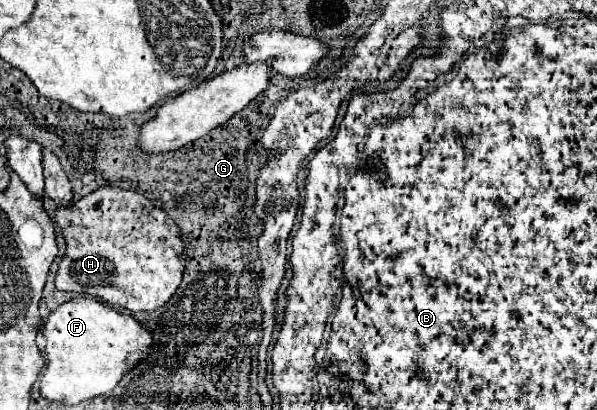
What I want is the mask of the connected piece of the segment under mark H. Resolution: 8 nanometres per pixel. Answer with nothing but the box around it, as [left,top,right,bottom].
[54,186,184,312]

